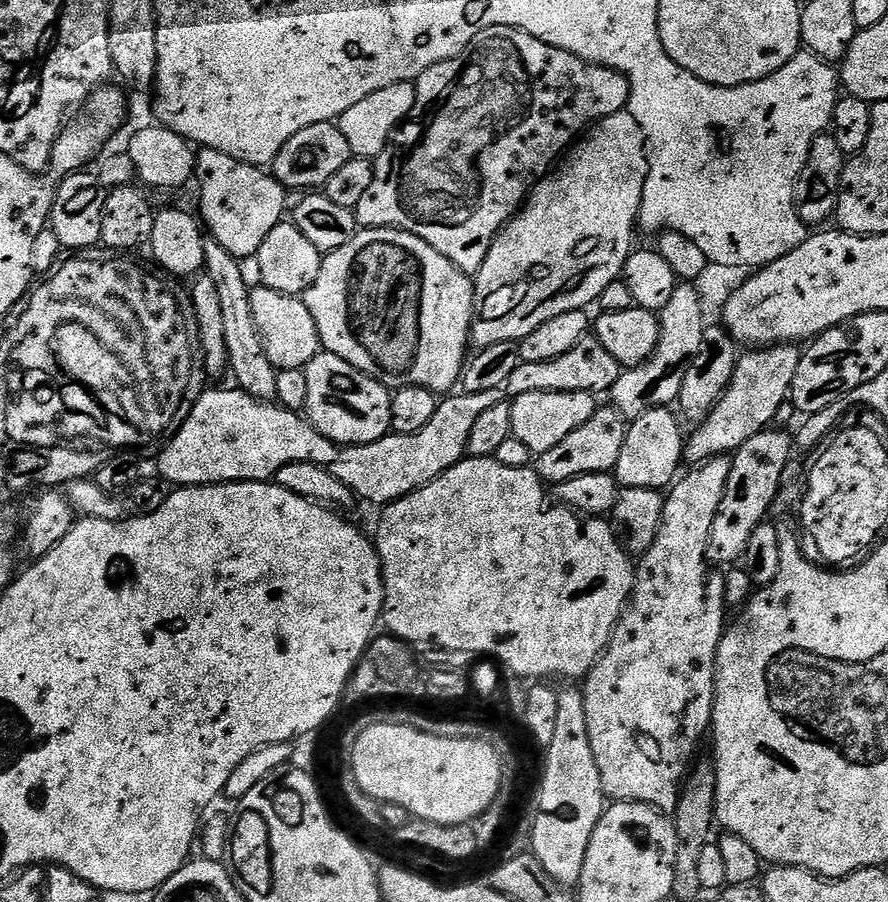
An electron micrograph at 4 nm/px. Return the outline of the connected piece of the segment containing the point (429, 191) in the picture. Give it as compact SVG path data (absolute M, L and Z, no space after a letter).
M501 24L484 28L454 58L438 62L427 68L420 79L415 81L415 86L416 101L410 120L411 123L424 124L424 133L409 146L408 156L402 157L401 160L396 160L392 150L386 150L381 156L375 157L374 182L370 182L365 196L362 197L362 202L358 202L358 206L354 210L356 223L361 229L400 228L404 232L414 234L425 240L430 246L434 246L434 250L438 250L438 254L446 257L455 268L461 268L463 272L469 274L476 273L482 266L482 262L486 262L486 254L496 240L496 235L500 233L501 228L520 211L524 201L528 199L529 192L536 187L539 180L548 175L553 165L569 151L573 141L585 129L595 124L597 120L604 120L610 114L625 111L630 98L628 78L623 72L617 72L614 68L605 68L602 64L590 64L581 56L576 56L573 52L567 52L561 48L556 48L554 45L547 44L539 40L538 37L524 32L521 28L511 28Z

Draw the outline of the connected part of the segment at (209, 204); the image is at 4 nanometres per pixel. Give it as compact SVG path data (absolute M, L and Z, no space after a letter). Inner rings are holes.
M200 148L196 152L194 180L200 183L198 216L203 227L239 261L255 256L262 242L266 242L266 234L285 219L284 207L289 193L275 175L263 167L244 164L213 148Z

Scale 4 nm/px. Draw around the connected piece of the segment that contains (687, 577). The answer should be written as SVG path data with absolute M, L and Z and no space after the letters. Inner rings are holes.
M716 456L713 460L703 461L693 472L685 471L683 475L679 477L667 489L664 496L664 516L660 520L660 529L658 534L654 538L654 542L650 546L650 550L639 557L638 567L636 569L636 584L632 587L632 598L628 601L628 607L624 609L624 613L620 616L620 621L617 622L616 628L612 632L612 637L608 643L607 648L604 649L604 653L600 655L599 660L588 672L588 675L584 677L582 681L582 691L584 694L584 701L586 702L586 730L590 730L590 750L594 750L594 762L598 762L598 774L602 778L602 786L604 787L605 797L612 802L623 802L625 804L648 804L651 808L658 809L659 812L665 814L675 813L678 802L680 801L681 787L689 775L690 765L693 763L692 755L696 752L696 747L700 744L700 739L705 739L706 733L709 731L712 722L712 703L716 697L716 655L718 654L718 646L720 640L724 636L724 630L726 627L726 619L724 620L724 580L720 576L708 576L708 568L710 569L710 561L708 558L708 543L710 542L710 530L714 526L714 518L720 513L720 507L722 506L722 498L724 497L724 491L726 490L726 482L730 478L730 466L732 465L731 459L728 456Z

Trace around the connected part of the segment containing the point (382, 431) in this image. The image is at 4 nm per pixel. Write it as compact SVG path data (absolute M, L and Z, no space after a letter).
M321 351L304 369L310 393L307 419L336 444L369 444L389 435L392 392L374 378L362 374L350 362Z

